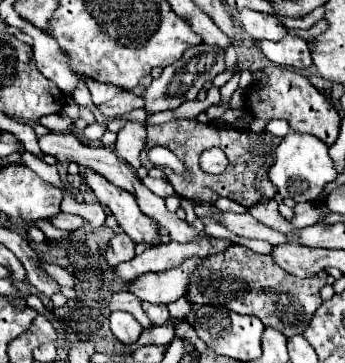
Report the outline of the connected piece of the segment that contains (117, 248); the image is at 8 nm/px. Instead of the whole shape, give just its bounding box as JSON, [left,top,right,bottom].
[106,233,136,265]

